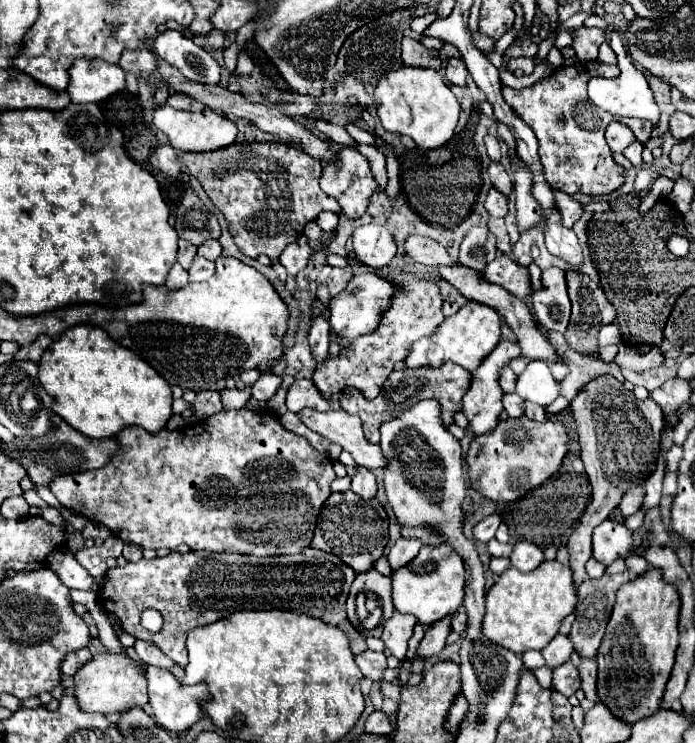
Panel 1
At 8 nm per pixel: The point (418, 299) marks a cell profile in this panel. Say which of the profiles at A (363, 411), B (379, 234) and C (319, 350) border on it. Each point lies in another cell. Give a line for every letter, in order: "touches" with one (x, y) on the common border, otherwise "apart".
A: touches (363, 394)
B: touches (379, 268)
C: touches (323, 360)

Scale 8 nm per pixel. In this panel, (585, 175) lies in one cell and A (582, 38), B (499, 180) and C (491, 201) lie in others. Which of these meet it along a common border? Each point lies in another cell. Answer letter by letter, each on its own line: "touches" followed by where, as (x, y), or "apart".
A: touches (587, 60)
B: apart
C: apart

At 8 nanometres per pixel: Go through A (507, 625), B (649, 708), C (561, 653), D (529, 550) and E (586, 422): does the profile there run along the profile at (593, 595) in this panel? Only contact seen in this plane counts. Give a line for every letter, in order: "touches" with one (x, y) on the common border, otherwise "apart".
A: touches (576, 599)
B: touches (610, 617)
C: touches (571, 641)
D: apart
E: touches (581, 582)

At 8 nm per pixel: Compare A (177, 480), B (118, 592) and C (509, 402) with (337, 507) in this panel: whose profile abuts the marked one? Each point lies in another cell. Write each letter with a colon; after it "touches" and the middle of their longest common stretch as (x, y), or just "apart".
A: touches (318, 517)
B: touches (336, 556)
C: apart

